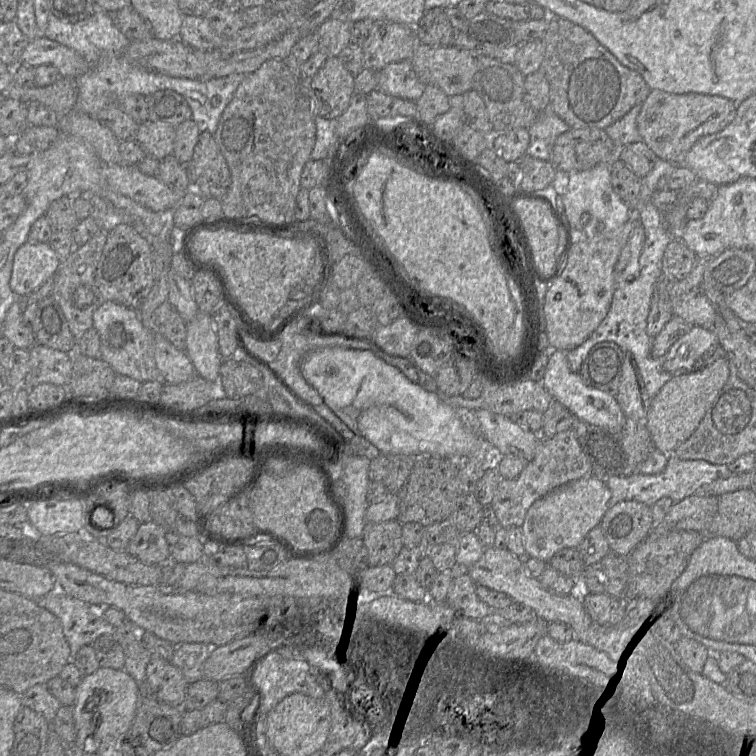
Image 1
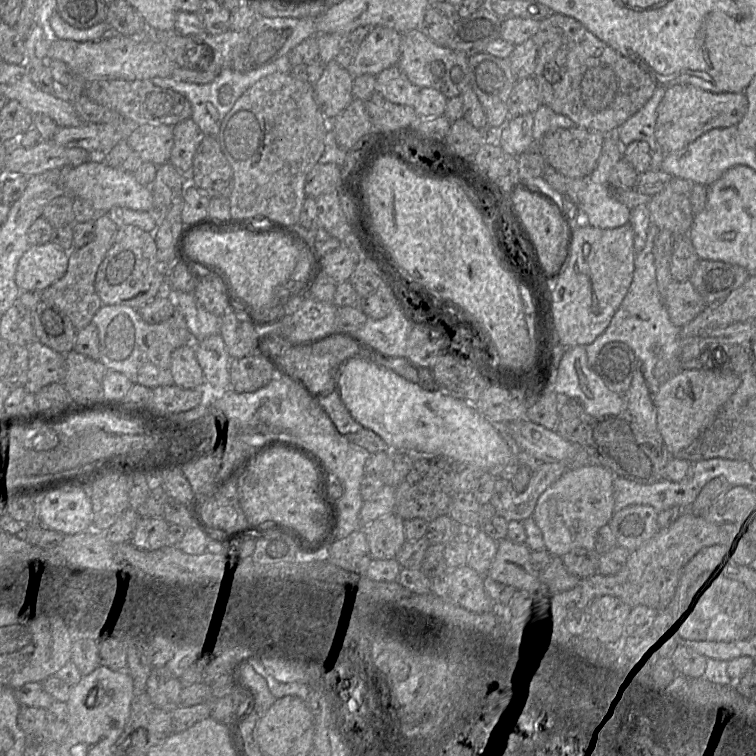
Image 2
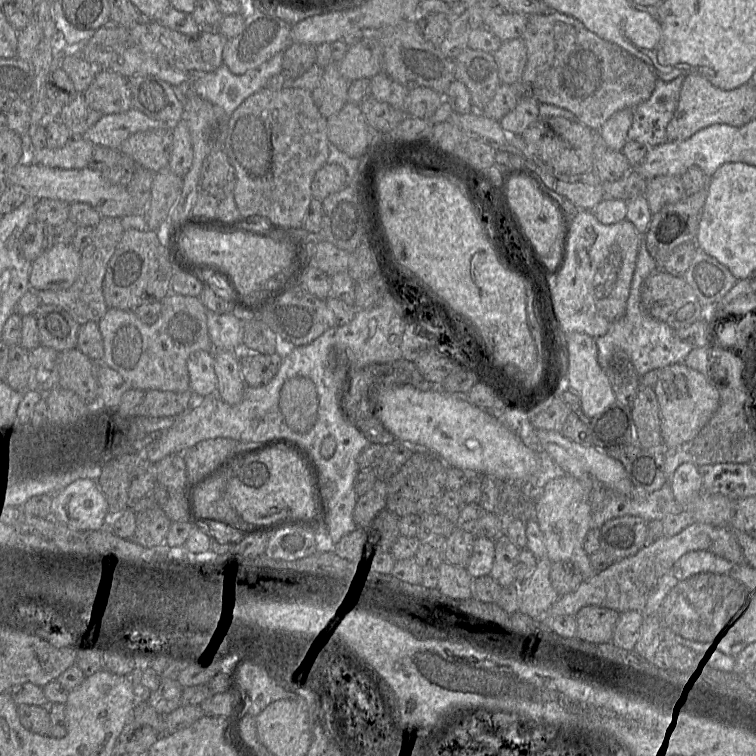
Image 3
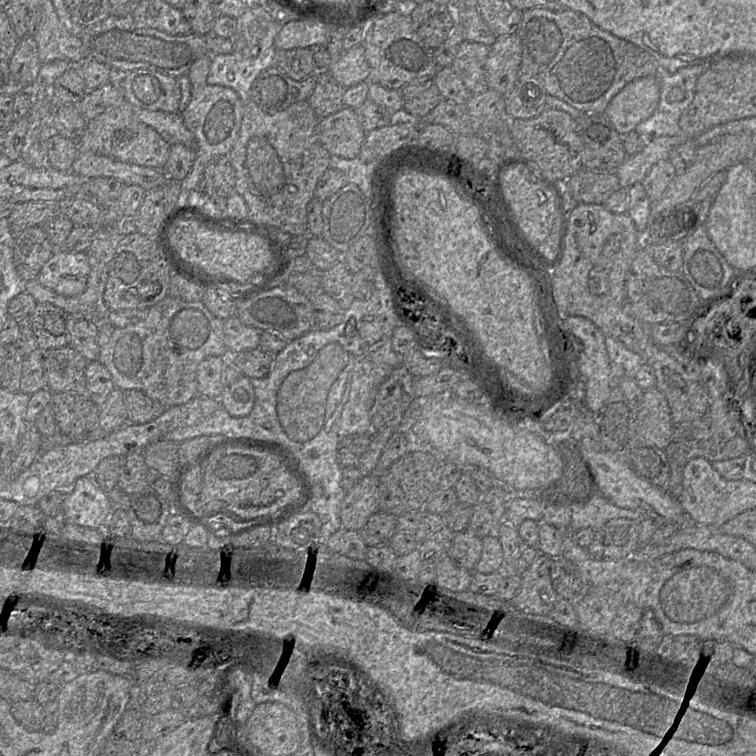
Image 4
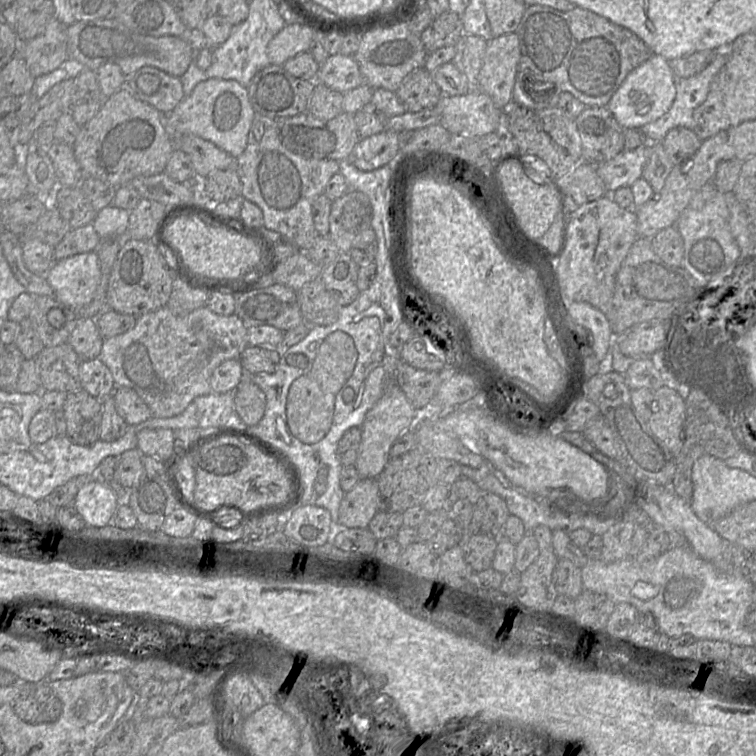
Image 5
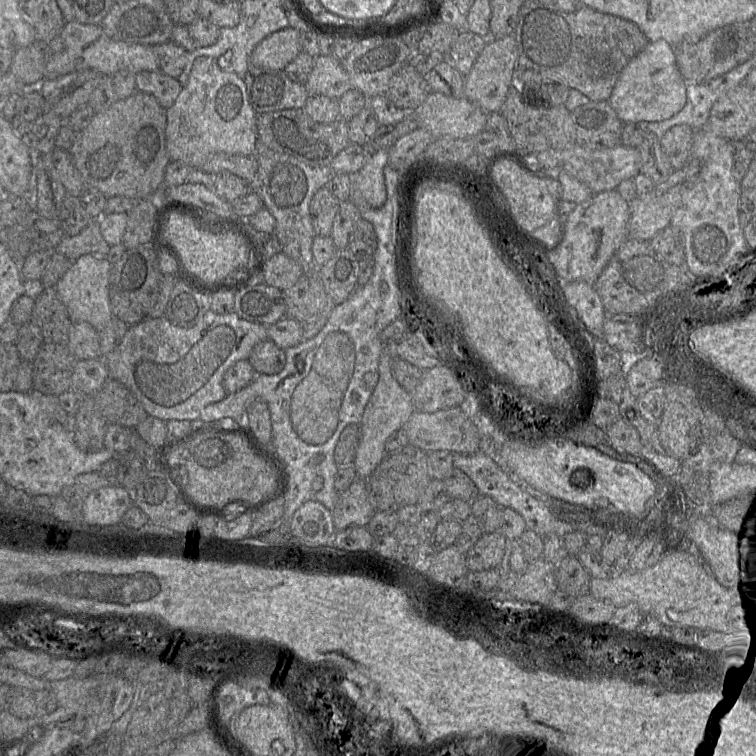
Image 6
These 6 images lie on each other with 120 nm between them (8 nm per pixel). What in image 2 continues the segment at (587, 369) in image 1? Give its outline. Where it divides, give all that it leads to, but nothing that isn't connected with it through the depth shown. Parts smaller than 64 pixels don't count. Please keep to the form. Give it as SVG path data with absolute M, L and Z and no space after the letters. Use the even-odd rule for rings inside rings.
M611 342L602 348L592 369L611 391L625 400L637 361L628 345Z

